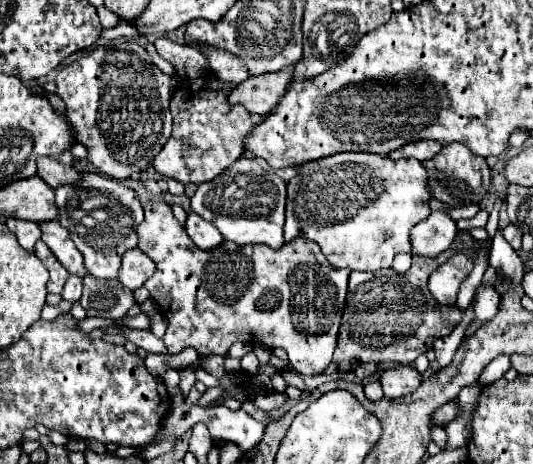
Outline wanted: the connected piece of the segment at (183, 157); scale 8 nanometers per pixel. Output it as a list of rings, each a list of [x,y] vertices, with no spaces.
[[[207,73],[191,83],[181,83],[171,99],[173,133],[153,159],[157,173],[175,179],[183,185],[213,181],[219,173],[231,167],[245,147],[245,137],[251,131],[251,113],[245,107],[227,105],[227,95],[233,87],[219,83],[215,75]]]

